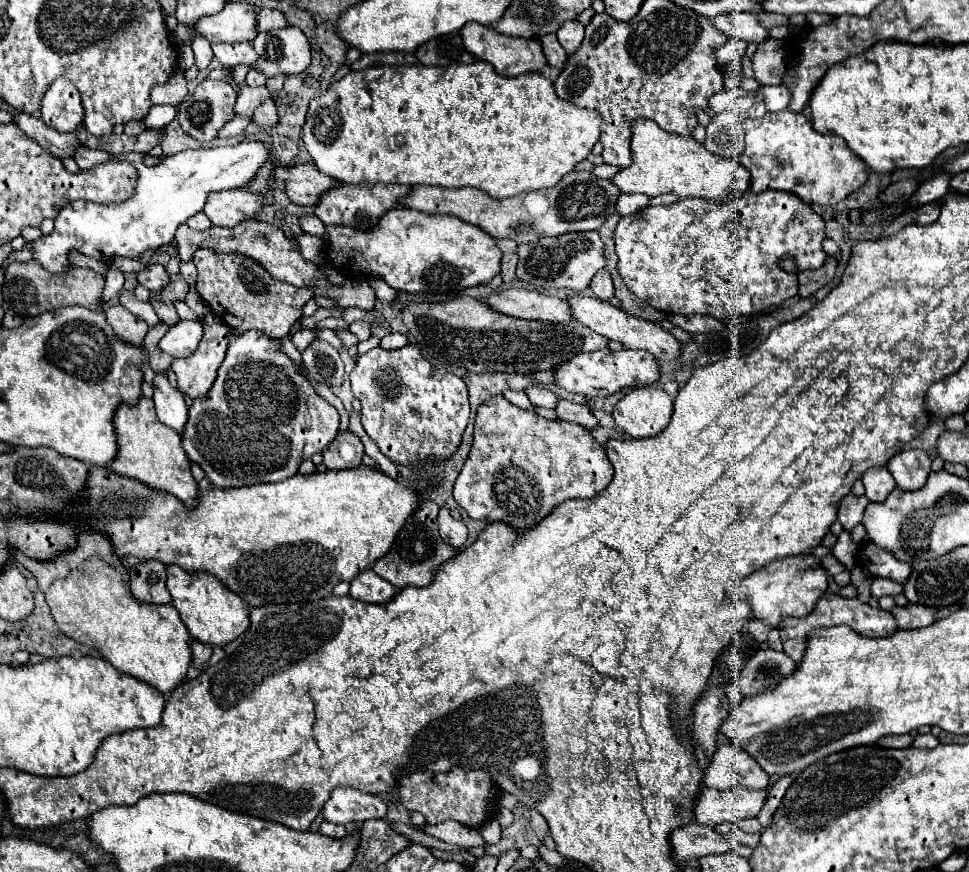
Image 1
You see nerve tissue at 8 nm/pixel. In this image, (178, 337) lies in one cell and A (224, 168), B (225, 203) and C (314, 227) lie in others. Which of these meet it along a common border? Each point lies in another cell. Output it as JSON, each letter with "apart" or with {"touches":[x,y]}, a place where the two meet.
{"A":"apart","B":"apart","C":"apart"}

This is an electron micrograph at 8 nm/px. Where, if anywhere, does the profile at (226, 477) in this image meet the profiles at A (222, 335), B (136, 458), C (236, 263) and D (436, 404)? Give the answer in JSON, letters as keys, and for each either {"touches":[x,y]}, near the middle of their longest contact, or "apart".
{"A":{"touches":[217,371]},"B":{"touches":[184,449]},"C":{"touches":[260,331]},"D":"apart"}

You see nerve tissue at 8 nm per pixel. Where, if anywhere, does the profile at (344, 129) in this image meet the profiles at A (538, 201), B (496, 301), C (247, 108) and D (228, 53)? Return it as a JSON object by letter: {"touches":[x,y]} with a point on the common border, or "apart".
{"A":{"touches":[487,193]},"B":"apart","C":"apart","D":"apart"}

